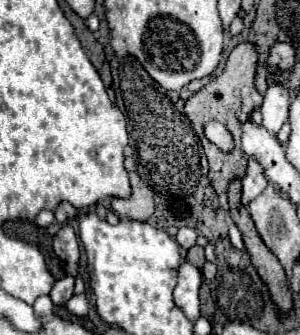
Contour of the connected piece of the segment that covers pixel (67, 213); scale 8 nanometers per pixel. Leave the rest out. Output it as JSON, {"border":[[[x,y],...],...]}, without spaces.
{"border":[[[61,201],[57,207],[55,207],[55,219],[59,221],[59,223],[65,223],[67,219],[73,219],[75,217],[75,213],[77,213],[77,209],[71,205],[71,203],[67,203],[67,201]]]}

